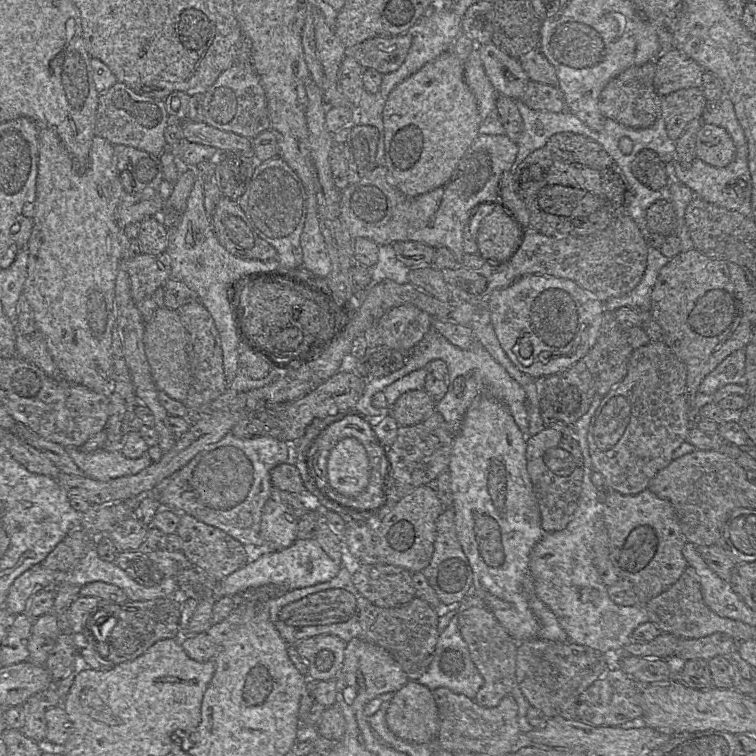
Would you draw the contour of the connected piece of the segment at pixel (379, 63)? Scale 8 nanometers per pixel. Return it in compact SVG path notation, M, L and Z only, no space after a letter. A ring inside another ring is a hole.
M411 32L397 36L378 36L346 49L346 55L355 58L364 68L374 69L385 75L403 64L411 44Z

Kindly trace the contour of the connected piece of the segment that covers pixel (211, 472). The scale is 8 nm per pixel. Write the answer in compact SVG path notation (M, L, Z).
M229 433L220 441L208 445L192 458L182 469L164 480L152 493L161 502L162 507L170 508L181 514L189 514L197 520L219 528L241 544L249 547L252 552L266 549L262 537L261 521L263 507L271 497L271 470L291 460L292 445L267 436L256 438L237 438Z

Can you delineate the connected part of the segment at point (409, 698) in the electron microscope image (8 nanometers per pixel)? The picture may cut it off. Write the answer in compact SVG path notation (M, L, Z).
M409 680L389 702L386 722L390 731L404 741L434 741L439 733L439 711L431 690Z

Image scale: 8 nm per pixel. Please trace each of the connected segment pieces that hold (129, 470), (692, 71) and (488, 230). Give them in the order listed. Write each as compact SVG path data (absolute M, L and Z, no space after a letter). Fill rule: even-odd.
M74 446L64 448L83 474L95 480L107 481L135 475L153 463L147 453L131 459L121 451L99 449L88 453Z
M674 48L654 61L654 87L661 97L680 89L701 88L704 69L682 51Z
M503 208L495 209L481 222L478 247L486 257L503 259L516 247L521 238L521 231Z

